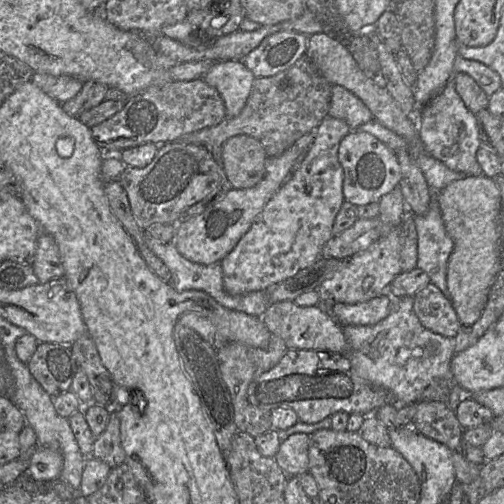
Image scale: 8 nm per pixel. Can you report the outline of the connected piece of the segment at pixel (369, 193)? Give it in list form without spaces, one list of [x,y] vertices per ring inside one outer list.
[[[350,131],[340,142],[338,160],[343,169],[342,192],[344,200],[355,206],[378,202],[386,193],[398,186],[400,179],[400,165],[396,154],[378,138],[367,132]]]

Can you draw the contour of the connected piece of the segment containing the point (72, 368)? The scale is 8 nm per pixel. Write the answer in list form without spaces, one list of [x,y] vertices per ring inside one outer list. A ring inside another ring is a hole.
[[[48,342],[38,343],[27,362],[27,367],[41,387],[52,397],[70,390],[78,370],[70,345]]]

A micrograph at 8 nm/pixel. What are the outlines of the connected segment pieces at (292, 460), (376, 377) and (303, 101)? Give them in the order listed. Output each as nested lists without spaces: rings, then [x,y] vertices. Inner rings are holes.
[[[295,433],[280,443],[274,456],[275,462],[288,477],[309,471],[309,435]]]
[[[402,296],[392,299],[389,314],[374,325],[340,324],[348,346],[347,358],[356,374],[370,384],[388,392],[396,405],[415,404],[422,400],[428,386],[446,381],[449,390],[453,385],[450,361],[454,356],[455,338],[444,337],[424,328],[413,310],[413,297]]]
[[[305,53],[288,69],[273,76],[255,78],[246,104],[239,115],[225,117],[221,123],[186,134],[177,141],[206,146],[218,166],[223,165],[224,142],[237,135],[257,139],[268,157],[276,157],[303,135],[315,132],[317,126],[328,115],[331,90],[332,85],[325,80]]]

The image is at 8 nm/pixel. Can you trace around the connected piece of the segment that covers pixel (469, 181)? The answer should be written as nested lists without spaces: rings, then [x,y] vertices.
[[[465,176],[433,192],[445,230],[453,241],[446,271],[450,302],[460,324],[471,325],[479,319],[499,270],[500,191],[494,178]]]

